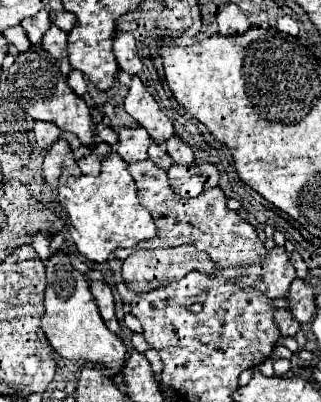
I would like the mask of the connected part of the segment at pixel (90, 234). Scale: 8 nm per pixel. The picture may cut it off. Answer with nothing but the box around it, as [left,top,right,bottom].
[58,151,156,263]

